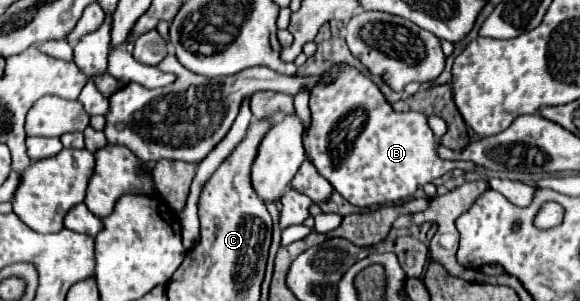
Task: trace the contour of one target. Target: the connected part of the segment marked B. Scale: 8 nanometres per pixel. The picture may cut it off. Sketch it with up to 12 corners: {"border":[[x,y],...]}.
{"border":[[349,66],[311,92],[305,152],[353,206],[451,168],[427,116]]}

